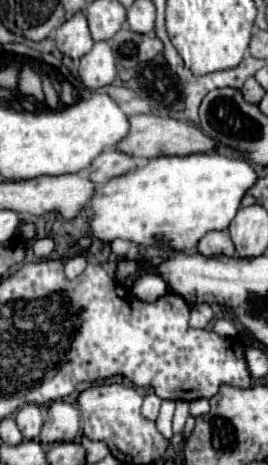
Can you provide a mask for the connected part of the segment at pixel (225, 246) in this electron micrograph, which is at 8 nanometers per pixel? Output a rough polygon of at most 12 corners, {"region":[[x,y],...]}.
{"region":[[209,232],[199,240],[203,256],[233,256],[235,246],[225,232]]}

